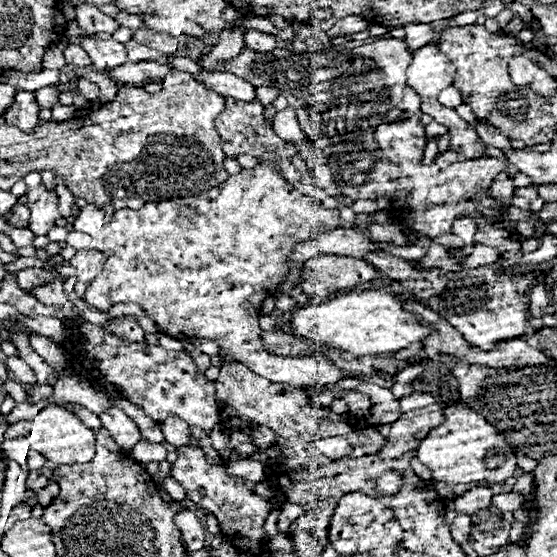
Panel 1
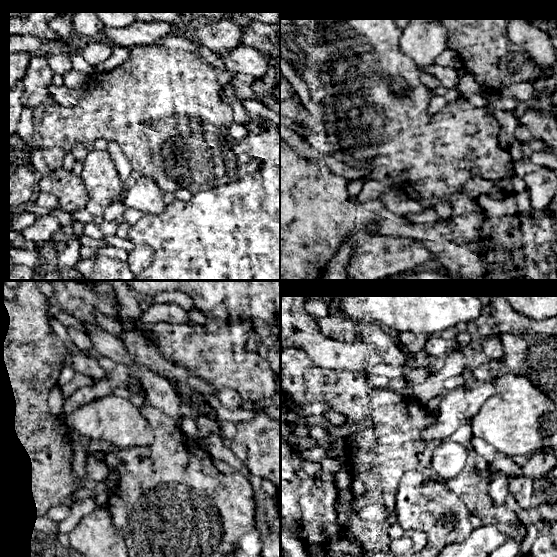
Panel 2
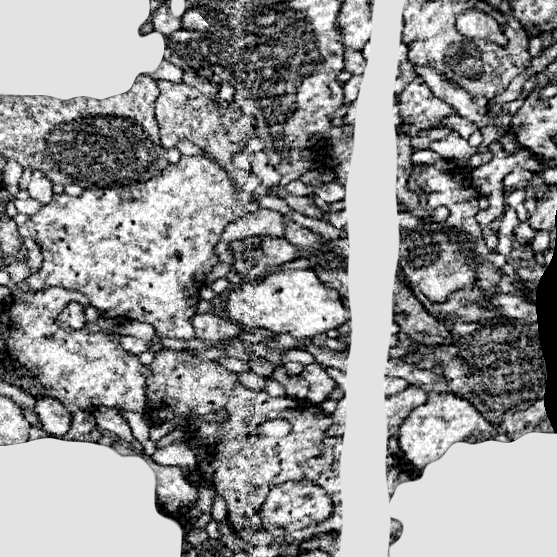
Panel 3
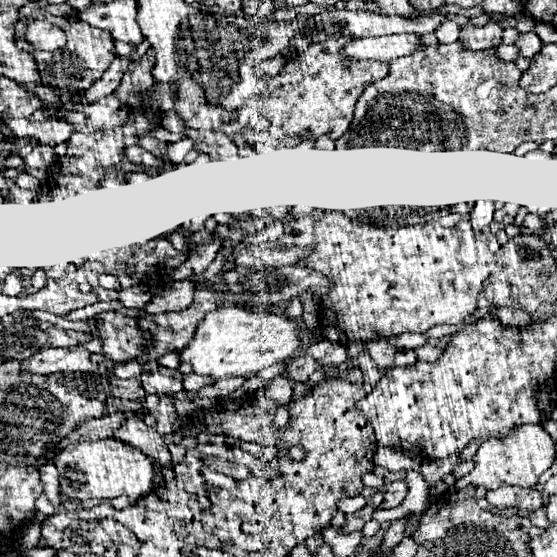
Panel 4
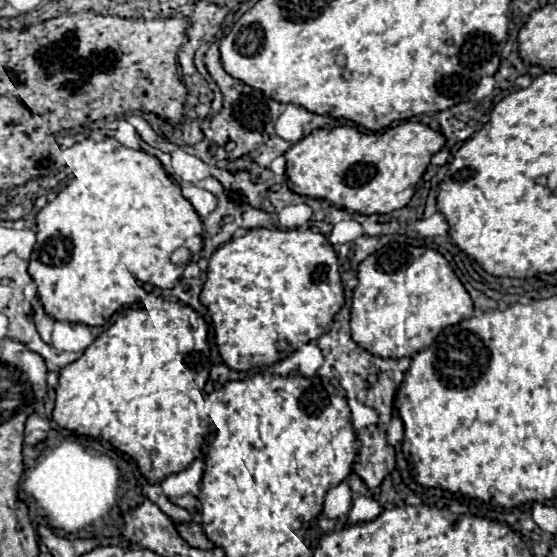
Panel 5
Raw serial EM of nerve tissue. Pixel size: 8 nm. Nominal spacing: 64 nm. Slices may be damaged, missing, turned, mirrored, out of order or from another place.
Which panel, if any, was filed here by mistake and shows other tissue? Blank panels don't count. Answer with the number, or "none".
5

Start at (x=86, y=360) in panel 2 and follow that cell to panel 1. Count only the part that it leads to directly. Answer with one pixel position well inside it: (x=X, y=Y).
(x=17, y=392)

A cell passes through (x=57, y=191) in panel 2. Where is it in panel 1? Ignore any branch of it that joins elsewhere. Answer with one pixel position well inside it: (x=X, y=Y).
(x=20, y=217)

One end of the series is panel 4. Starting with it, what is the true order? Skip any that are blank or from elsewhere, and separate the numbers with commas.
4, 3, 1, 2

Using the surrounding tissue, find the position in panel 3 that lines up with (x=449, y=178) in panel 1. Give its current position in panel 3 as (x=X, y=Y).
(x=404, y=135)

